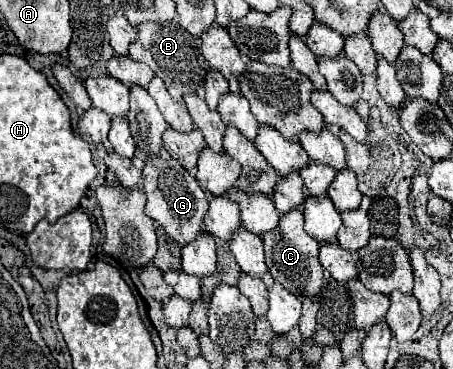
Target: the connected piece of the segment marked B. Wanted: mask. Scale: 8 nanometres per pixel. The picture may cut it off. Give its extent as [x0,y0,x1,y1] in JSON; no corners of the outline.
[130,18,208,104]

